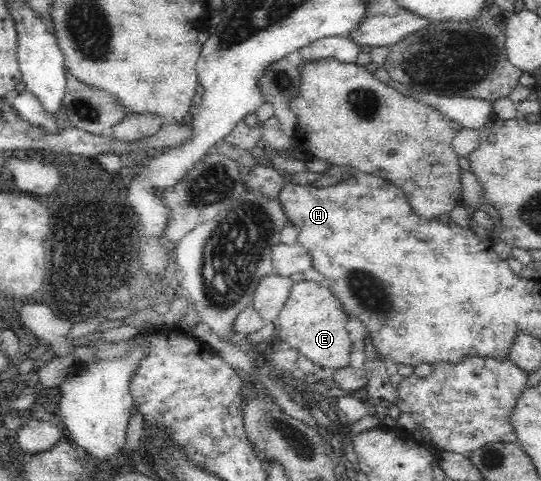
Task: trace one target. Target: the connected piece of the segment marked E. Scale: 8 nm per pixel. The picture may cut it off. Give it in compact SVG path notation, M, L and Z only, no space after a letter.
M320 281L294 282L289 298L277 317L275 339L295 349L300 356L306 356L315 368L344 368L349 365L352 342L346 331L348 318L329 291L326 283Z

